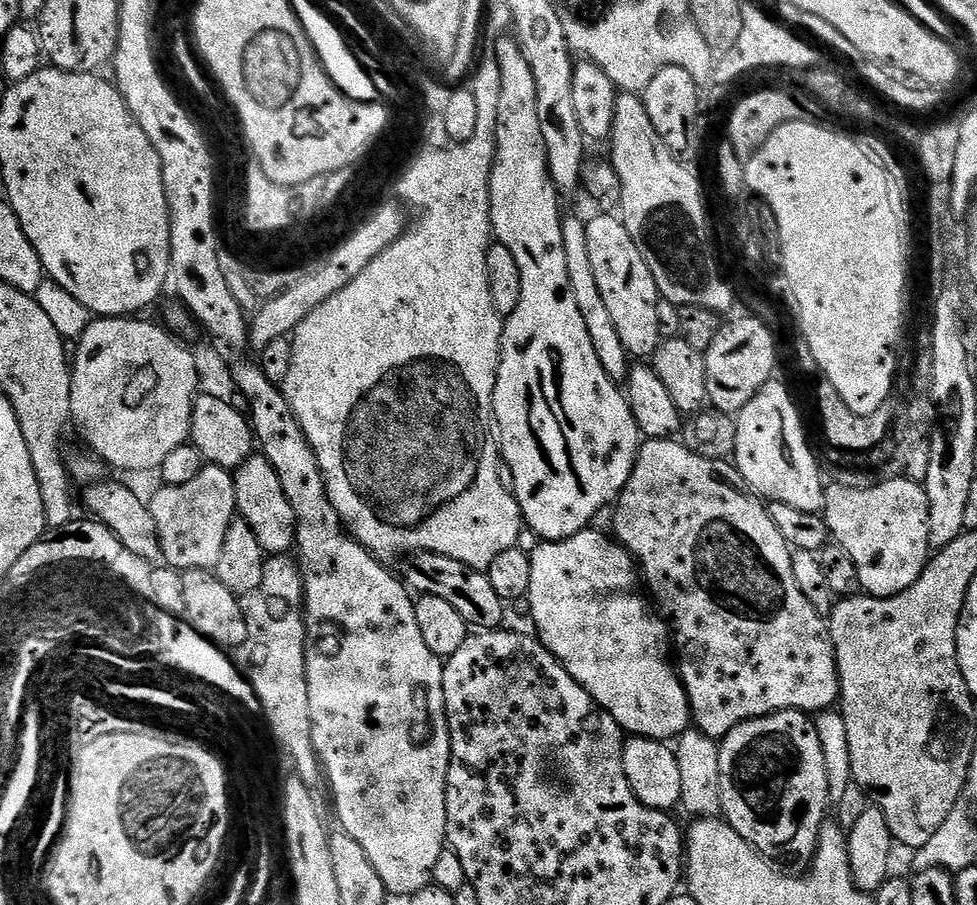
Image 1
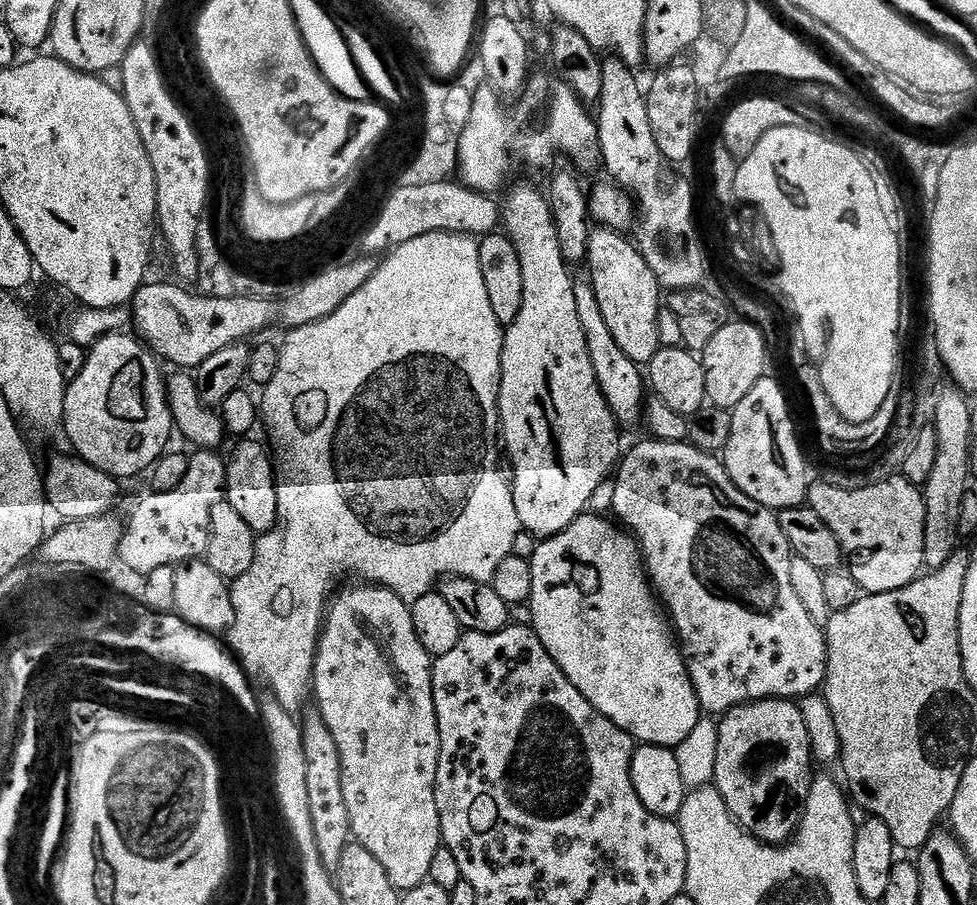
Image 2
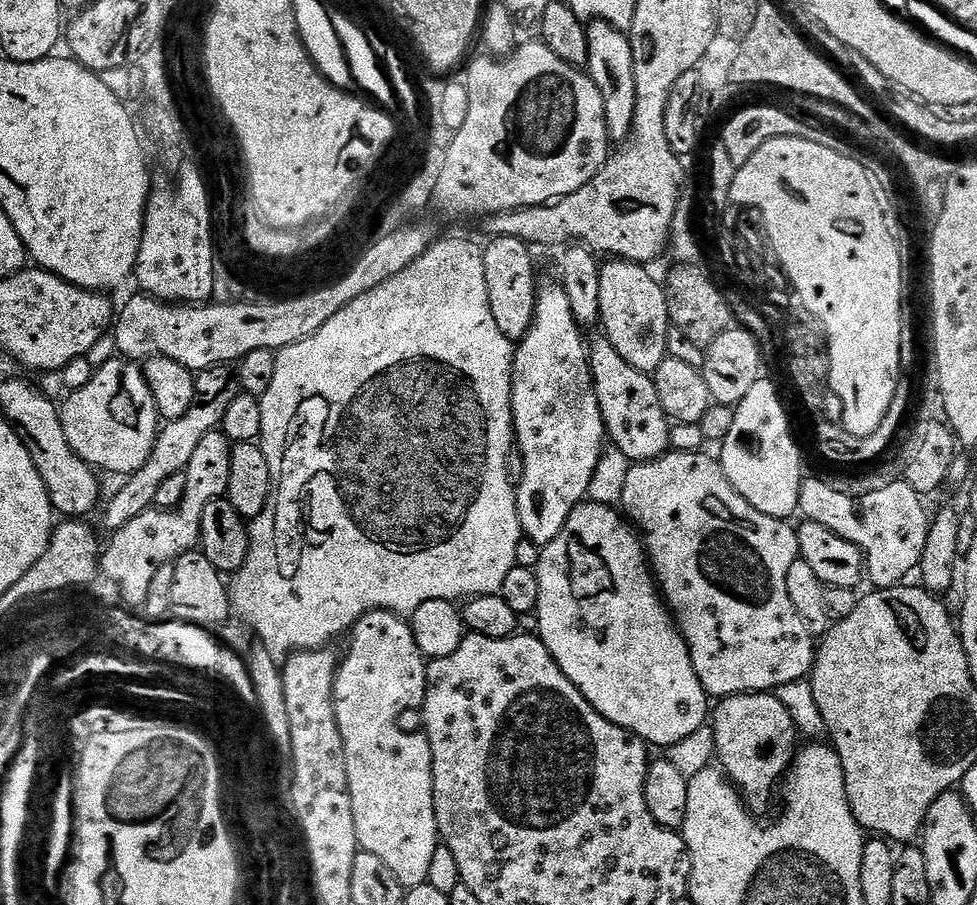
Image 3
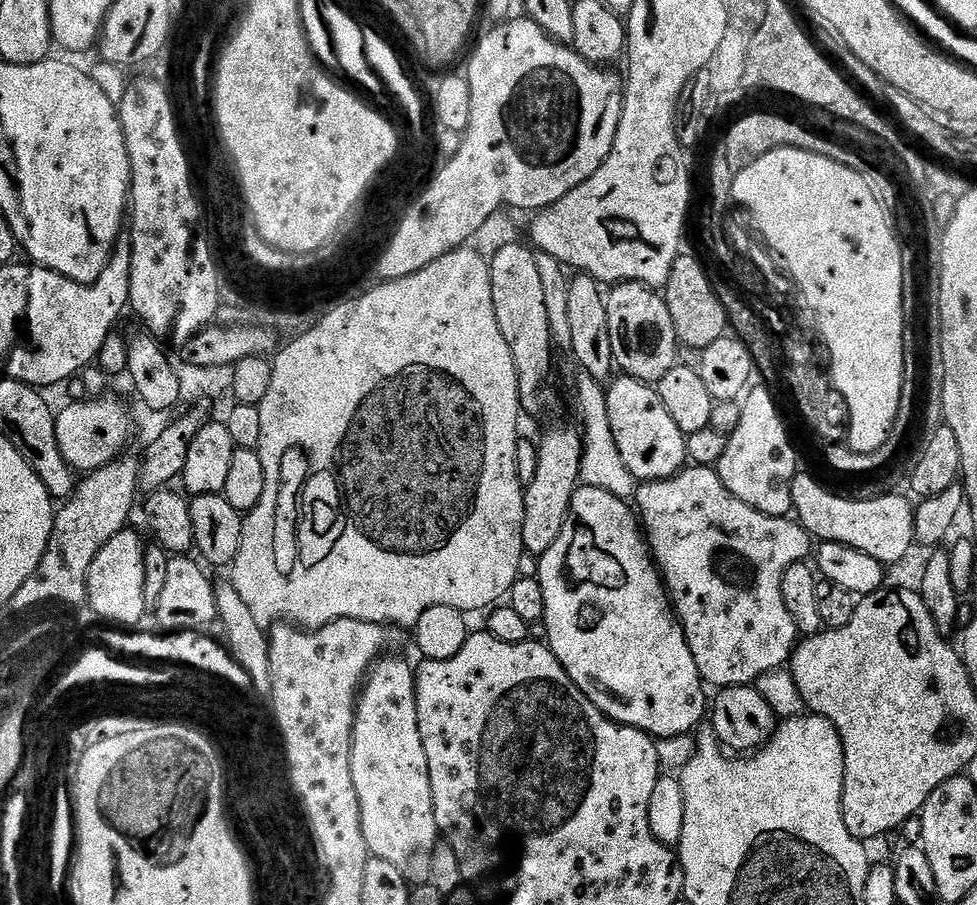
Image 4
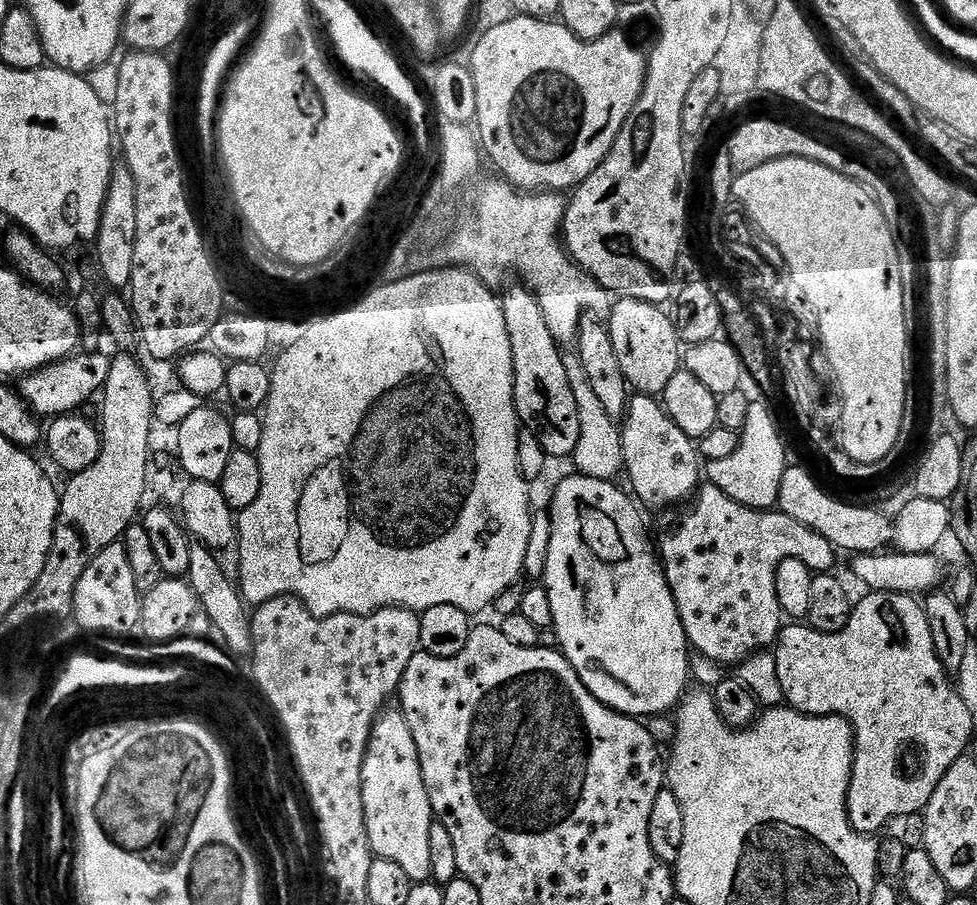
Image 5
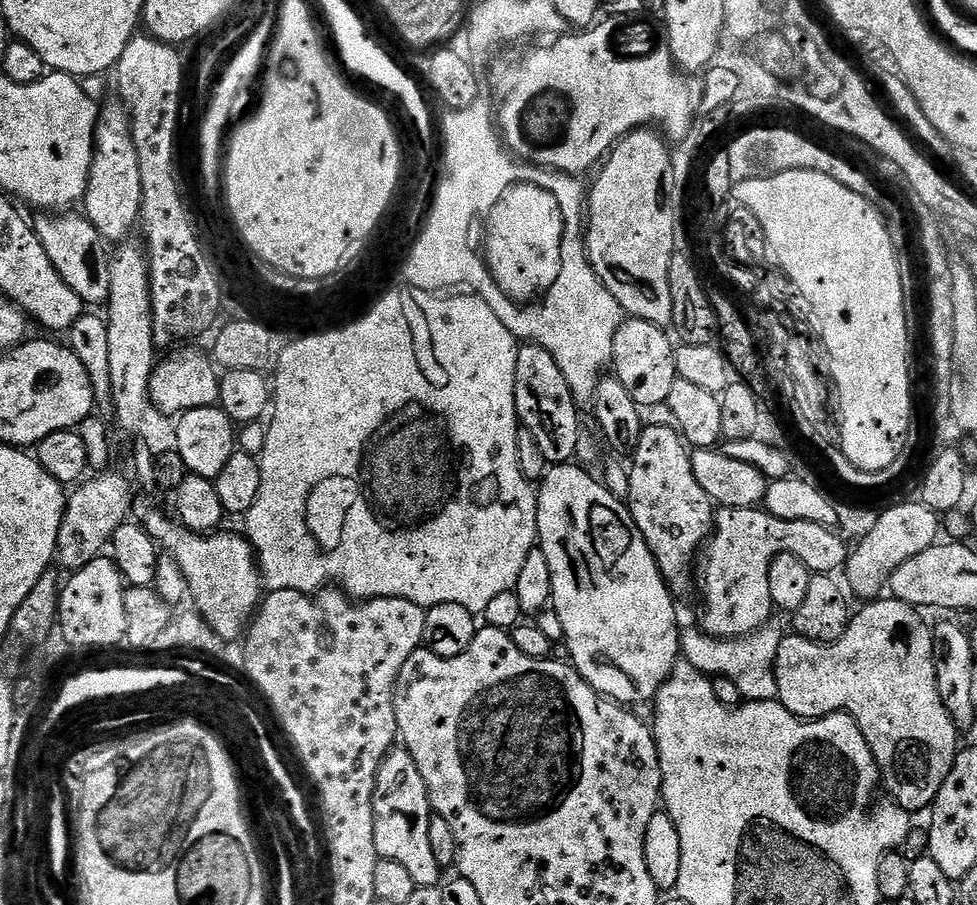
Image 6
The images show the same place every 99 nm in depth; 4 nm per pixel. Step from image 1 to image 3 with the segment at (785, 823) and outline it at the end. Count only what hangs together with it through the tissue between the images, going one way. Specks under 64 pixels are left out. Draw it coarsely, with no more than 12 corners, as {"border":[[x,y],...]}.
{"border":[[772,692],[711,709],[716,760],[749,812],[772,804],[798,731]]}

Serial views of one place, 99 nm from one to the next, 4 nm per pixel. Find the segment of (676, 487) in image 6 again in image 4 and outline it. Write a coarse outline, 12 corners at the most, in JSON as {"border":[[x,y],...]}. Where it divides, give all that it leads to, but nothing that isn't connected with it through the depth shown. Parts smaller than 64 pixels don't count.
{"border":[[620,374],[605,398],[618,451],[636,482],[689,463],[653,385]]}

